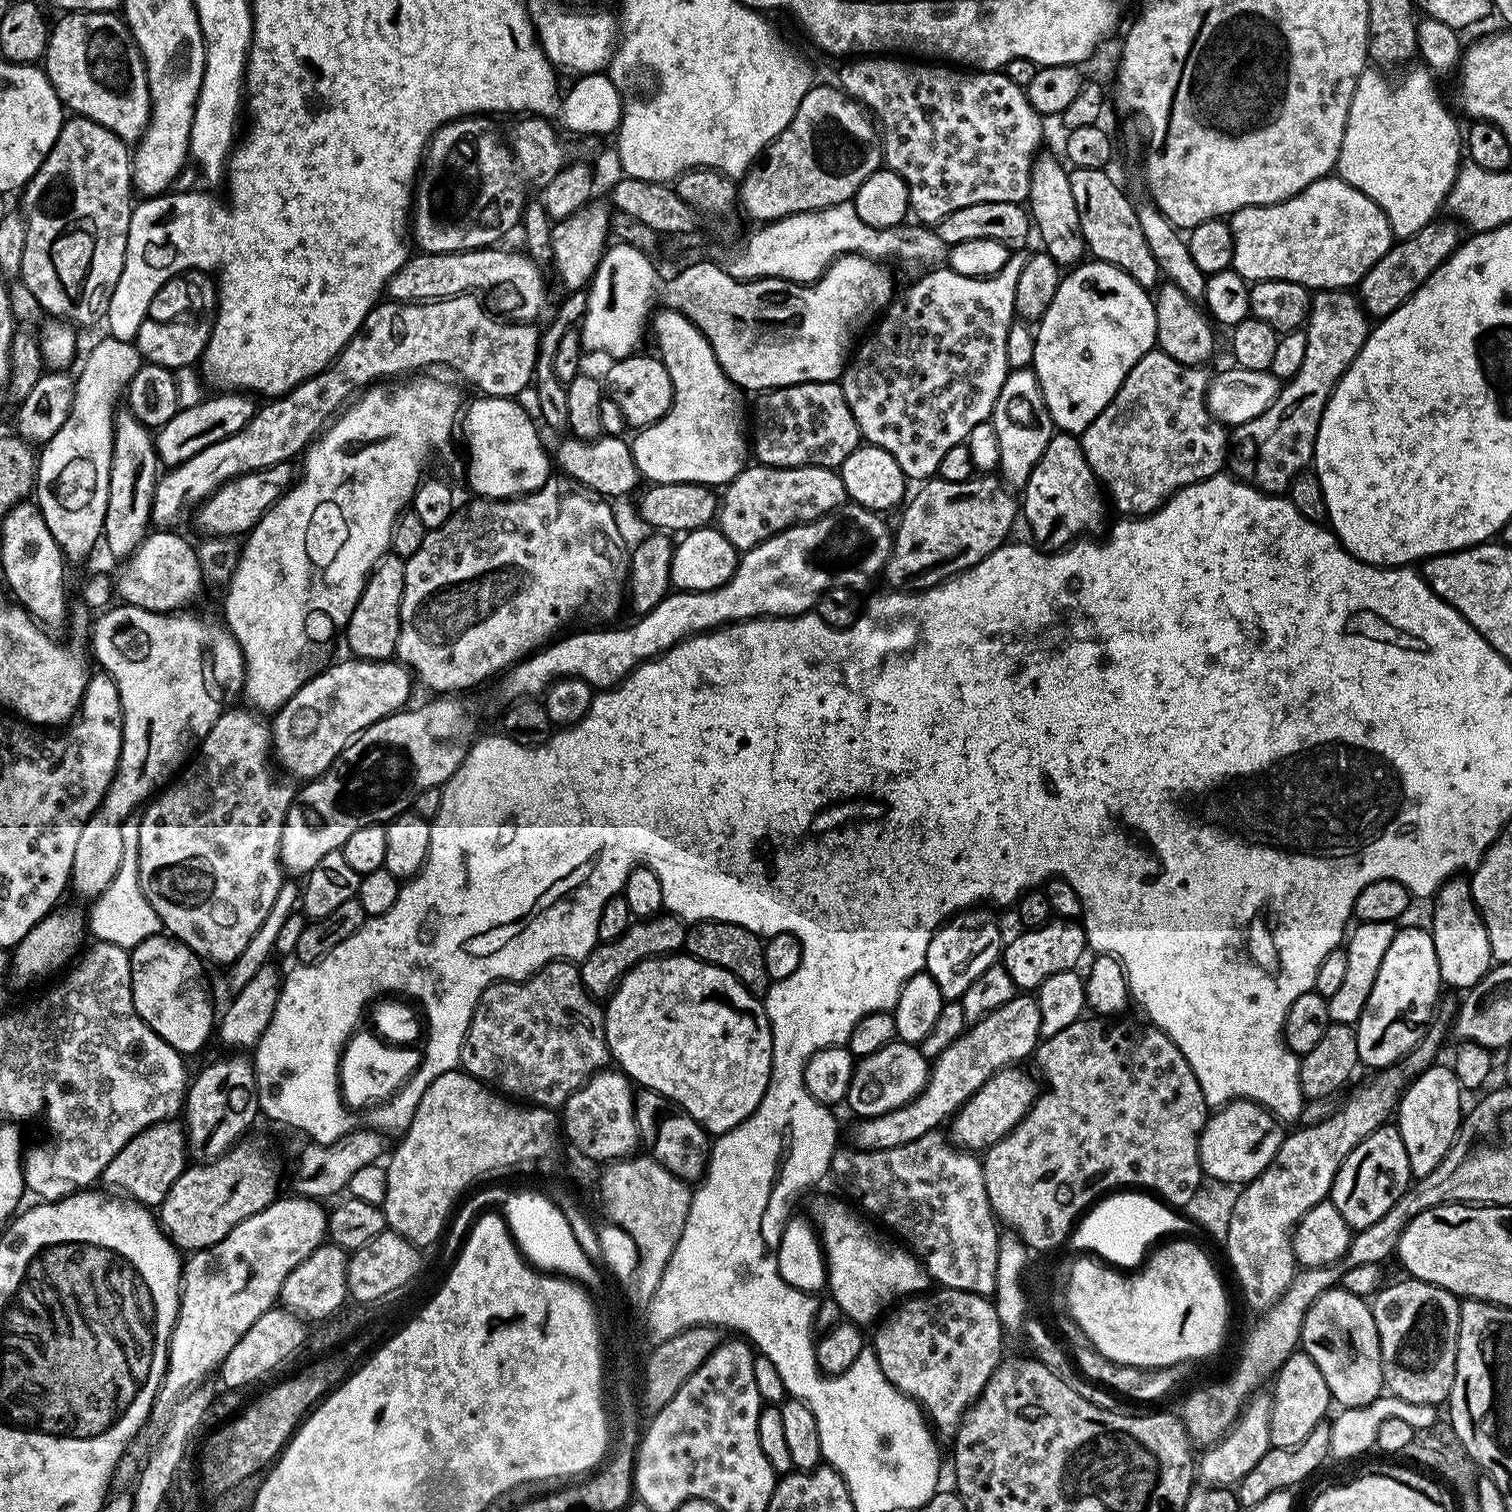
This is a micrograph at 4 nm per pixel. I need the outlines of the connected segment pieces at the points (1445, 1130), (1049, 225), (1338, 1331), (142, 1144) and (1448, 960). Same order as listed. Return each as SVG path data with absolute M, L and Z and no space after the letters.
M1437 1062L1431 1068L1427 1068L1425 1072L1421 1072L1405 1088L1398 1105L1398 1117L1400 1116L1398 1127L1402 1142L1406 1146L1406 1158L1410 1158L1410 1170L1413 1177L1419 1178L1430 1174L1430 1170L1434 1170L1438 1166L1438 1162L1442 1162L1442 1158L1446 1158L1450 1146L1456 1141L1456 1134L1460 1131L1462 1119L1460 1095L1462 1095L1462 1089L1458 1078L1452 1073L1451 1067L1443 1062Z
M1037 155L1032 164L1026 207L1038 236L1040 232L1040 240L1044 243L1041 244L1043 251L1047 252L1050 258L1054 258L1058 265L1076 266L1085 259L1086 249L1082 226L1078 226L1078 206L1074 206L1074 193L1070 191L1069 169L1059 159L1056 161L1054 157L1044 155Z
M1343 1286L1329 1288L1310 1306L1302 1322L1300 1344L1322 1370L1333 1401L1341 1409L1357 1408L1374 1402L1385 1391L1382 1350L1369 1301L1347 1292Z
M175 1119L164 1120L161 1124L150 1126L142 1130L142 1134L130 1138L130 1142L126 1142L126 1146L122 1146L122 1150L118 1150L114 1158L110 1158L110 1166L106 1166L102 1177L102 1184L105 1184L103 1187L115 1190L138 1204L161 1205L190 1160L185 1125L176 1123L180 1122Z
M1453 878L1444 881L1437 890L1432 904L1432 924L1430 931L1434 938L1434 954L1438 954L1438 970L1440 971L1441 985L1452 988L1462 988L1469 990L1475 987L1477 983L1489 971L1491 971L1494 961L1492 951L1490 950L1490 934L1486 934L1486 926L1480 917L1480 911L1476 908L1476 903L1472 897L1472 885L1467 879Z

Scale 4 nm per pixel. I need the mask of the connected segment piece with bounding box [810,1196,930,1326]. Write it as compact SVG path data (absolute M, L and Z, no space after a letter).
M820 1196L812 1204L810 1220L823 1247L831 1299L851 1323L867 1326L871 1320L879 1321L889 1306L913 1294L927 1293L930 1277L903 1243L895 1239L884 1241L885 1233L879 1227L871 1228L867 1224L869 1221L851 1203L848 1204L832 1196Z

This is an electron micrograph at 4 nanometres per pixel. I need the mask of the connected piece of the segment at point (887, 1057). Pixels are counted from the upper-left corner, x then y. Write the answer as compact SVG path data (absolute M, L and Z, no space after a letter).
M891 1040L882 1046L882 1050L874 1050L874 1054L866 1054L856 1060L846 1108L856 1118L890 1114L890 1110L898 1110L910 1103L927 1086L929 1071L930 1061L922 1055L917 1045L907 1044L904 1040Z

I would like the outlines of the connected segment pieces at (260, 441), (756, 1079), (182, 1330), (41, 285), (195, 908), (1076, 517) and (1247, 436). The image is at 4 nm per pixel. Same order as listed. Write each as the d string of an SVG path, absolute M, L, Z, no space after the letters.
M476 294L462 296L445 296L438 300L423 302L385 302L377 303L372 312L362 322L362 326L350 338L350 342L340 351L326 370L314 378L299 384L285 396L278 396L261 403L256 413L230 438L198 450L194 458L186 458L177 468L168 468L156 481L152 499L152 524L160 530L172 530L184 519L191 517L200 503L214 490L218 490L227 480L238 478L247 472L257 472L275 464L286 464L295 461L304 449L324 431L326 425L351 401L361 390L387 381L389 378L404 378L421 370L432 370L435 364L444 368L453 368L468 384L477 388L477 393L485 396L506 396L516 398L523 388L533 383L536 374L536 355L540 353L541 329L532 322L511 322L503 324L495 320L480 305Z
M687 954L655 956L649 960L638 962L638 966L634 966L622 977L620 983L612 989L611 996L607 997L603 1010L608 1050L611 1059L620 1063L617 1064L619 1071L623 1072L633 1085L648 1088L652 1092L670 1098L683 1112L690 1114L690 1118L697 1120L704 1127L705 1132L709 1134L728 1132L746 1118L750 1118L750 1114L754 1114L758 1102L762 1102L762 1094L766 1094L766 1086L770 1082L772 1031L761 997L754 996L750 990L746 990L746 986L742 986L742 982L738 982L738 978L734 978L734 974Z
M291 1195L285 1200L275 1199L265 1209L234 1226L230 1234L217 1245L193 1251L183 1261L180 1277L180 1309L168 1347L168 1365L152 1407L153 1421L167 1420L182 1397L188 1395L193 1388L201 1387L207 1381L204 1379L219 1369L226 1354L230 1354L230 1350L238 1346L242 1334L246 1334L246 1330L250 1330L250 1326L254 1326L254 1322L258 1322L258 1318L262 1318L262 1314L269 1312L279 1301L282 1282L290 1278L290 1270L306 1262L306 1258L310 1258L310 1254L314 1254L314 1250L325 1243L328 1235L328 1212L323 1208L325 1205L307 1196Z
M84 116L69 117L58 134L50 154L38 166L22 189L26 226L26 251L22 254L19 279L34 294L41 309L57 321L73 326L96 324L108 316L110 298L122 266L126 262L126 238L130 234L130 214L134 207L132 156L125 141Z
M229 707L220 715L218 722L214 722L210 734L206 734L204 741L198 745L198 751L191 757L187 767L159 795L147 801L146 807L143 809L145 812L139 813L140 829L138 830L138 878L142 886L142 894L146 894L146 902L150 902L150 906L154 906L161 925L173 937L191 948L197 956L205 961L217 960L218 963L225 964L225 966L235 963L249 945L251 938L262 926L262 922L266 921L266 916L270 913L270 908L278 896L278 890L286 881L286 873L280 867L280 843L282 842L282 826L286 822L286 814L294 799L294 788L287 784L289 781L287 779L279 780L278 777L272 776L271 764L274 764L272 729L266 723L265 717L252 710L243 712L242 709L236 707Z
M1071 432L1053 434L1046 450L1042 450L1042 458L1030 470L1022 495L1022 520L1028 523L1031 539L1043 551L1058 552L1077 538L1096 534L1105 527L1102 485L1086 462L1084 447Z
M1320 290L1312 296L1303 331L1306 334L1306 358L1302 358L1298 374L1281 387L1272 405L1258 414L1258 418L1237 424L1230 432L1227 463L1231 475L1262 492L1287 493L1292 479L1312 464L1322 410L1326 410L1326 402L1342 374L1346 374L1354 358L1358 358L1370 331L1370 317L1359 295L1348 290Z

